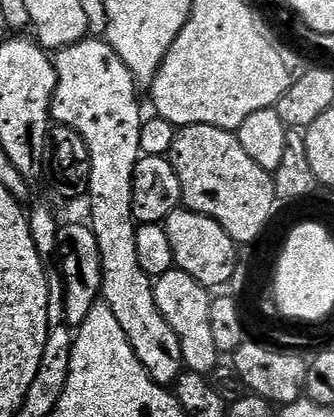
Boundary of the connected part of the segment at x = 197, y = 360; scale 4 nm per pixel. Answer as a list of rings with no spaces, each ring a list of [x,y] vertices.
[[[173,270],[155,277],[152,285],[154,298],[158,302],[158,310],[170,322],[174,334],[178,334],[178,342],[182,342],[182,358],[185,369],[189,372],[210,374],[221,363],[222,354],[214,346],[214,333],[210,331],[210,306],[213,297],[209,289],[203,288],[190,274]]]

